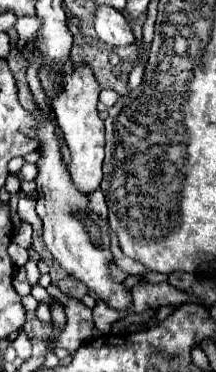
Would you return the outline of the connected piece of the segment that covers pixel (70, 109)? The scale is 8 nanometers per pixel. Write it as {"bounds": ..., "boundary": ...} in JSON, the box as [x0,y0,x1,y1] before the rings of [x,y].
{"bounds":[53,66,105,194],"boundary":[[[79,66],[73,74],[65,76],[65,88],[61,90],[61,98],[53,102],[53,112],[59,120],[59,126],[65,134],[65,144],[69,148],[69,176],[81,194],[91,194],[99,188],[103,176],[103,156],[105,156],[105,124],[97,112],[97,98],[99,98],[99,84],[91,74],[89,66]]]}

